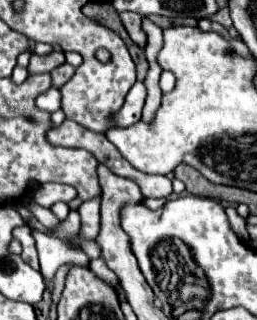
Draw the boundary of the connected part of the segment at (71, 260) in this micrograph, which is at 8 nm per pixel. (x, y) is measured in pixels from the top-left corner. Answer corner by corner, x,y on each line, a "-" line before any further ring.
33,231
33,237
37,241
37,251
39,251
39,261
41,261
41,275
51,281
55,271
61,265
79,265
79,267
89,267
89,257
83,251
77,251
73,245
63,243
57,237
47,237
39,231

